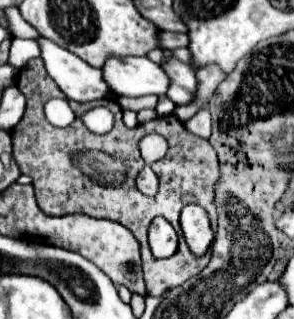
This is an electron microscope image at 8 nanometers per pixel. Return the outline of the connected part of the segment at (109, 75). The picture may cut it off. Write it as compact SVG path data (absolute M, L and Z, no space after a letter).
M109 56L101 70L109 90L117 96L137 98L167 92L165 72L145 56Z

